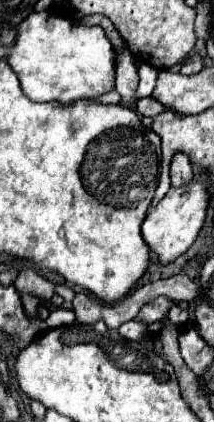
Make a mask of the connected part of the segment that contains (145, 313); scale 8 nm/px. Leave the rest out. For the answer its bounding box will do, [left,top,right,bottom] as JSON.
[134,297,172,325]

